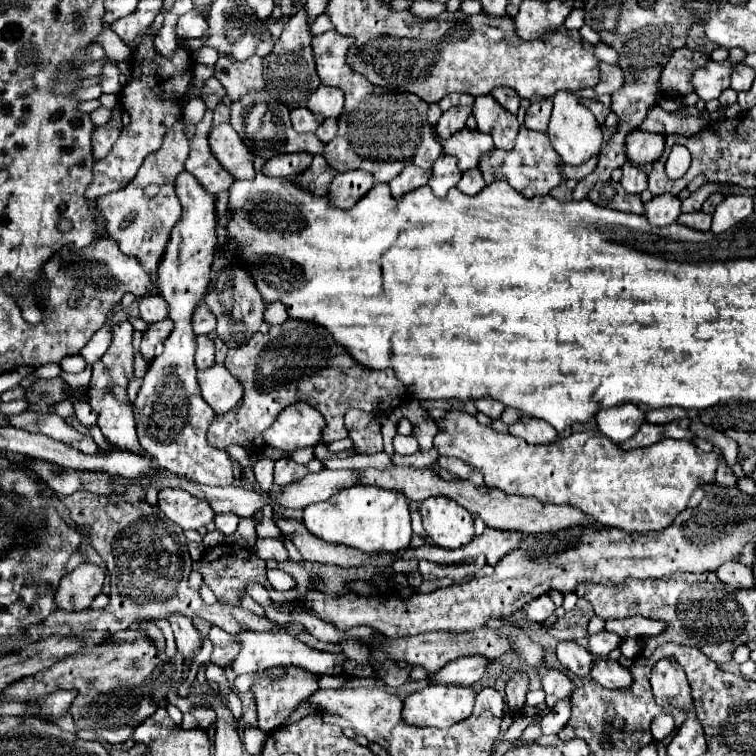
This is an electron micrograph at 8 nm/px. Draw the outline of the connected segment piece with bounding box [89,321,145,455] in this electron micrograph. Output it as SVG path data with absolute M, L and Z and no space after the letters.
M121 321L113 325L113 343L107 353L93 365L93 377L89 383L89 405L99 413L97 425L101 427L107 443L117 451L129 451L137 455L145 455L143 447L137 439L133 405L127 397L127 383L133 379L133 345L131 335L133 327L129 321Z

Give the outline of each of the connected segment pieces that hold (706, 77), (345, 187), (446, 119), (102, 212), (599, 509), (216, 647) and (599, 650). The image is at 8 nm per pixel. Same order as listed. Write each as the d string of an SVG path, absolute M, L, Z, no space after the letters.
M709 59L701 69L695 69L691 77L691 85L699 95L699 99L703 101L717 99L717 95L721 95L729 87L729 77L733 67L735 63L731 63L729 59L721 63Z
M353 171L353 173L339 173L329 185L329 205L339 209L351 209L369 189L375 187L373 177L369 173Z
M453 107L453 109L445 111L435 127L437 135L443 139L451 137L453 133L457 133L459 129L465 127L465 121L469 115L471 115L471 107Z
M177 121L163 137L163 145L161 149L157 149L155 153L151 153L143 165L139 167L135 179L125 187L125 189L119 189L115 193L109 193L101 199L97 199L95 203L95 209L97 209L97 219L99 223L103 225L103 229L119 243L119 249L125 253L125 255L133 255L141 261L141 265L153 273L155 277L155 267L159 265L163 253L165 253L165 247L169 243L169 235L171 235L171 229L173 225L181 219L181 203L177 201L177 195L175 195L175 189L173 189L173 181L177 177L177 173L181 173L185 169L185 159L187 159L187 153L189 153L189 141L183 133L183 123Z
M465 411L446 413L437 424L439 433L433 446L441 455L459 457L479 469L485 475L485 485L547 503L571 505L603 527L617 527L639 535L665 529L665 525L673 523L687 509L693 491L701 483L715 481L719 467L715 451L697 451L687 439L663 439L647 449L621 451L597 429L575 431L549 445L531 445L521 437L481 425Z
M211 631L209 633L211 641L213 641L213 653L211 653L211 661L215 665L219 665L221 669L227 669L233 661L233 657L237 655L237 641L233 641L233 637L229 633L221 633L221 631Z
M601 631L597 635L589 637L589 645L587 649L597 655L597 657L607 657L613 649L617 649L621 645L621 637L611 633L611 631Z

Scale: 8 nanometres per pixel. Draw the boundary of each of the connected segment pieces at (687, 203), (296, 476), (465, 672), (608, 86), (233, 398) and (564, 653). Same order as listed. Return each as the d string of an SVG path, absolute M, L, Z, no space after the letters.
M705 183L705 185L701 185L695 193L691 193L691 195L683 201L683 205L681 205L683 213L699 211L699 209L701 209L701 205L705 203L705 199L707 199L711 193L715 193L715 191L725 193L725 185L715 185L715 183Z
M279 459L275 461L275 485L277 487L285 487L285 485L291 485L293 481L299 481L307 475L307 465L299 465L295 463L293 459Z
M461 657L461 661L445 665L445 669L435 673L435 677L439 685L475 685L485 677L487 663L487 657Z
M601 63L601 81L593 87L597 95L603 93L615 93L623 87L625 79L623 79L623 71L617 65L609 65L609 63Z
M213 363L209 369L197 371L197 381L203 399L215 409L215 413L233 409L243 397L241 383L221 363Z
M561 641L557 647L557 659L565 669L579 677L587 677L589 671L593 669L593 655L579 643Z

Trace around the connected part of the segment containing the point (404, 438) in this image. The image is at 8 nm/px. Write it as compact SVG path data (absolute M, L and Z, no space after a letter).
M395 435L393 447L395 447L395 451L401 453L401 455L413 455L415 451L419 451L417 439L415 439L413 435Z

